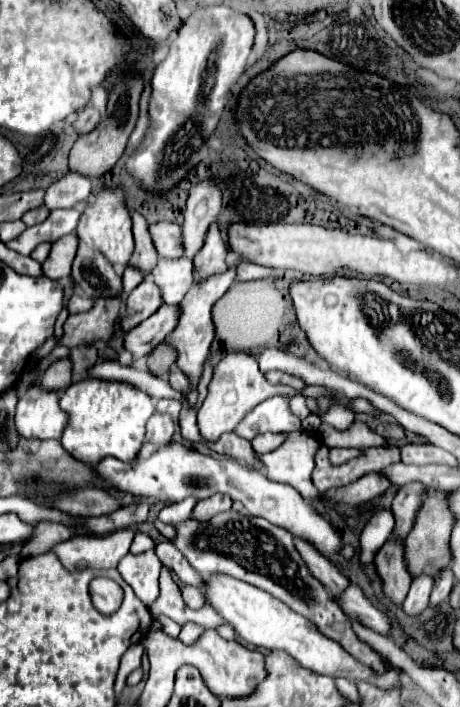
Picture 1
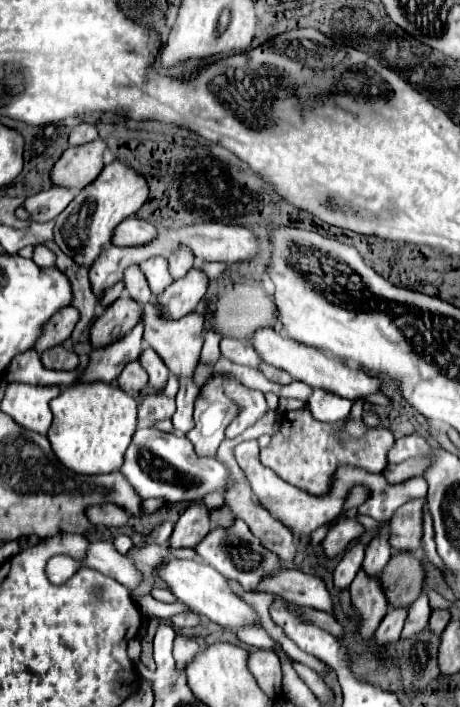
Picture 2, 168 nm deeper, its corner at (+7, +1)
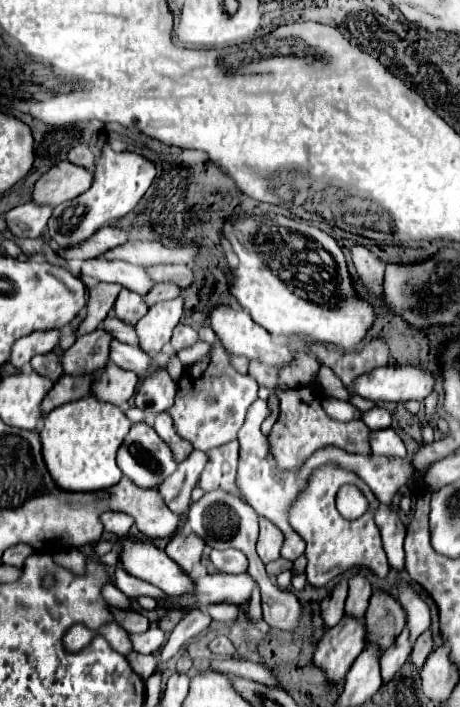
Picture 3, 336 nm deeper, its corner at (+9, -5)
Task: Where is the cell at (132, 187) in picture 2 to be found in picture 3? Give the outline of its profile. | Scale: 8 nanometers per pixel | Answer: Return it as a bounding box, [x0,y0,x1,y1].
[49,143,157,247]

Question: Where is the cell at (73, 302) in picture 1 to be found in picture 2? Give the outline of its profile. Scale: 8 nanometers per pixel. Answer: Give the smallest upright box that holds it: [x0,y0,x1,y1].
[35,305,79,353]

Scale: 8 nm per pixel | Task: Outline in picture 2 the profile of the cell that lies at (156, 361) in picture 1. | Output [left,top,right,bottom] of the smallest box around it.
[119,361,149,391]

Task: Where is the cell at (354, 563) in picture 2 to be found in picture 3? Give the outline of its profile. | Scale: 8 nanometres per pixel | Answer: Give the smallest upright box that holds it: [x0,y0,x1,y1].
[321,581,347,629]

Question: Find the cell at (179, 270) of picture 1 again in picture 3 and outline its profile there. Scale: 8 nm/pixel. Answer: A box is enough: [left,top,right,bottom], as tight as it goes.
[81,259,155,295]

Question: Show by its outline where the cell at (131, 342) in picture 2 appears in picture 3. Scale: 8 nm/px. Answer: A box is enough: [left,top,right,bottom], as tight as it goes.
[41,375,93,417]

